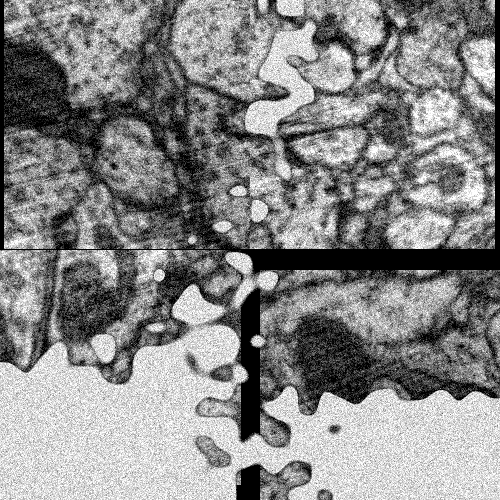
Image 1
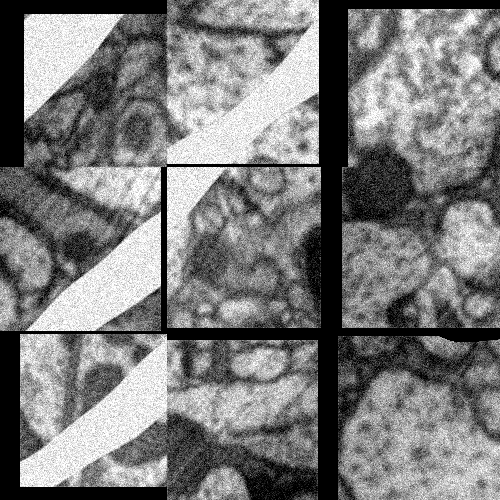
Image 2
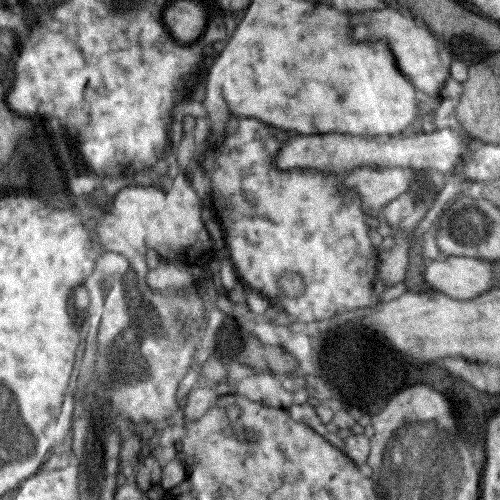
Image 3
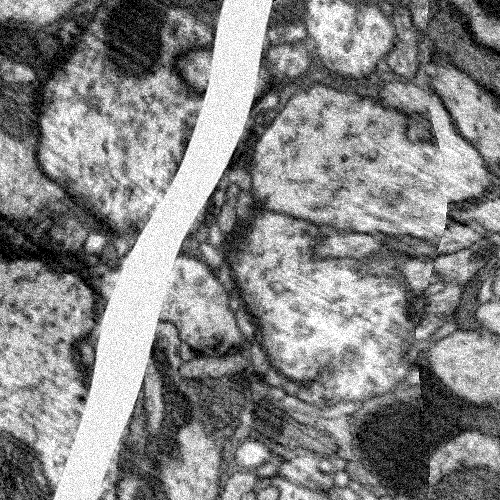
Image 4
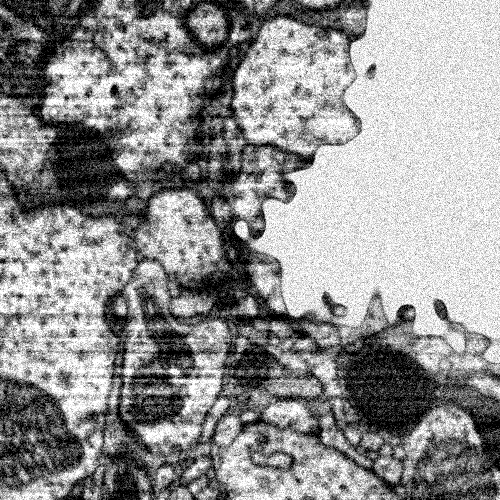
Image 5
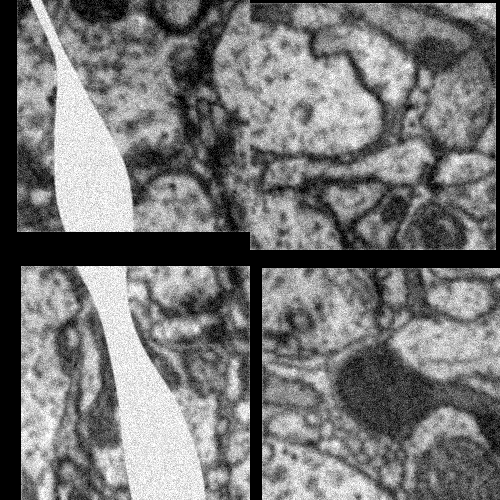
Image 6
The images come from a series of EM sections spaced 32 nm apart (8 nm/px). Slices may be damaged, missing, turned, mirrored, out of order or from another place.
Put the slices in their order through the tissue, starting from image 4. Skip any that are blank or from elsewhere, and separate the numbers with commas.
4, 6, 3, 5, 2, 1

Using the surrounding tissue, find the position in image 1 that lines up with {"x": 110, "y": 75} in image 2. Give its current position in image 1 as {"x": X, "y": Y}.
{"x": 402, "y": 118}

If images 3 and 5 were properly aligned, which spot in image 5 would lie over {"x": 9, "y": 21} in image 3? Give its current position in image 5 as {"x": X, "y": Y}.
{"x": 34, "y": 32}

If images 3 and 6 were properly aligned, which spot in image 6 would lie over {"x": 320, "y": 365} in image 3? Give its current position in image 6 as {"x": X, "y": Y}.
{"x": 341, "y": 397}

